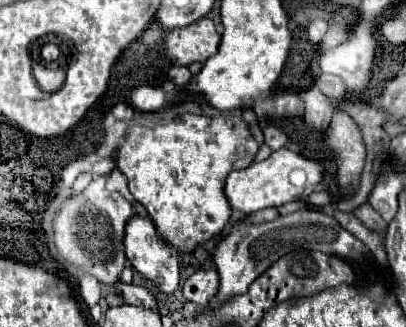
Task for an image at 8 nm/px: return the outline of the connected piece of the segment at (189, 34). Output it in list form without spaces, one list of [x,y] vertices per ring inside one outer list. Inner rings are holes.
[[[203,17],[187,27],[171,29],[167,35],[167,55],[175,65],[207,61],[219,51],[221,35],[209,17]]]

